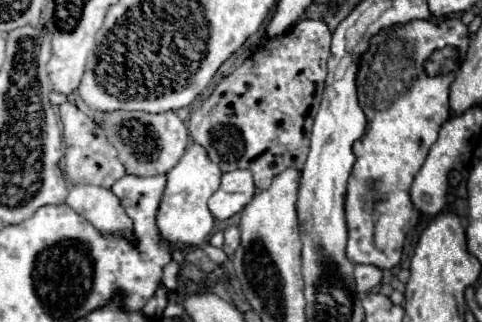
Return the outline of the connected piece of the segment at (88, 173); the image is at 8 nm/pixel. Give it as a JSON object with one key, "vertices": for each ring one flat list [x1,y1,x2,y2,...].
{"vertices":[[72,101,60,103,58,109,60,109,60,119,64,123,64,143,66,143,64,169,70,183,92,183,106,189,114,185,114,181,118,181,126,171,118,159,116,147,108,143,104,129,98,123,94,123,94,119,90,119,86,113,82,113]]}

